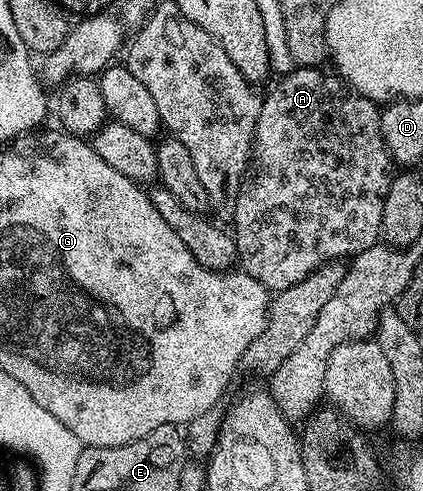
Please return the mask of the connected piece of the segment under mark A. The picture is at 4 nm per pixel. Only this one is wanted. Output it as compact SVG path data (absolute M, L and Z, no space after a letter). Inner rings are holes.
M294 67L292 72L284 73L278 80L281 81L269 93L267 91L264 93L259 110L259 122L255 126L255 134L253 135L251 160L255 167L252 169L251 178L246 179L241 193L237 196L231 217L231 223L233 223L231 231L237 242L237 259L240 271L255 278L255 282L259 282L273 294L287 290L287 286L295 286L295 282L303 282L303 278L307 278L314 270L325 264L341 262L346 258L358 256L360 252L367 250L372 244L378 243L383 236L381 231L383 202L387 198L391 179L389 151L383 142L383 134L381 133L381 108L374 101L360 96L344 80L333 74L328 76L321 68Z

